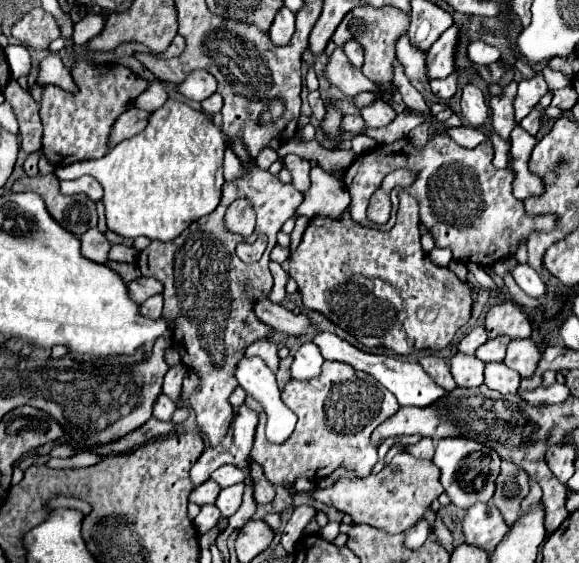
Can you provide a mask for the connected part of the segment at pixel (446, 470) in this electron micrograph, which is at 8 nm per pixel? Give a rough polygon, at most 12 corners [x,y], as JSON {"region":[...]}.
{"region":[[467,438],[437,442],[449,500],[489,502],[501,456]]}

